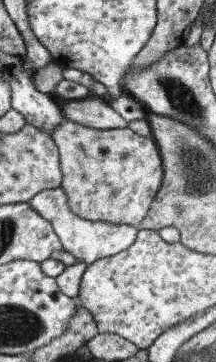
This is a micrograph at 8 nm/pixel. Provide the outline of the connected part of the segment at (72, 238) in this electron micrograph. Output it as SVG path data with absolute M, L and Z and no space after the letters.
M60 187L41 191L33 195L28 205L50 225L61 242L62 249L70 253L77 261L86 264L103 259L127 249L135 239L138 229L135 226L88 221L73 215L67 207L67 198Z

